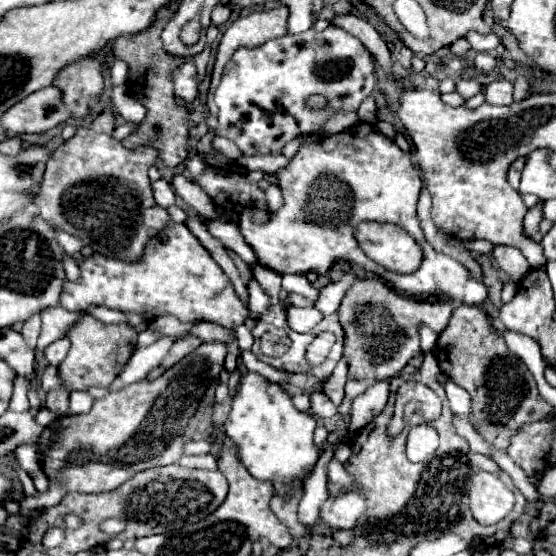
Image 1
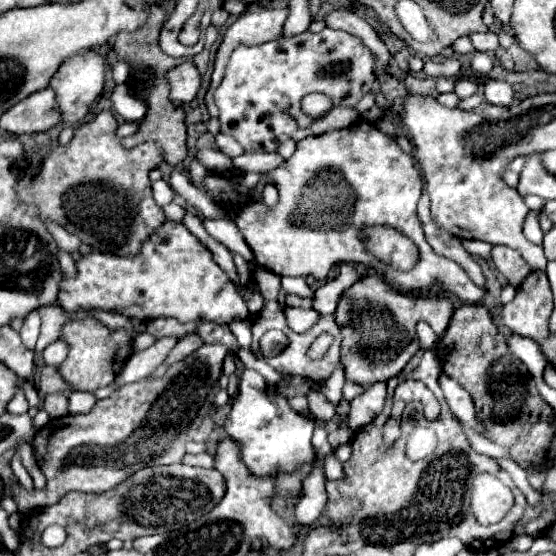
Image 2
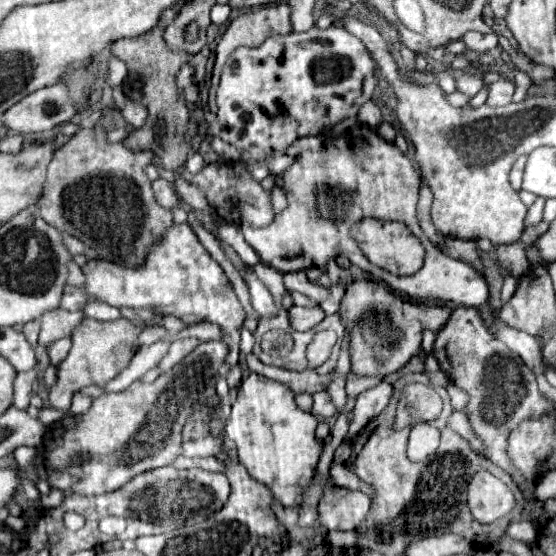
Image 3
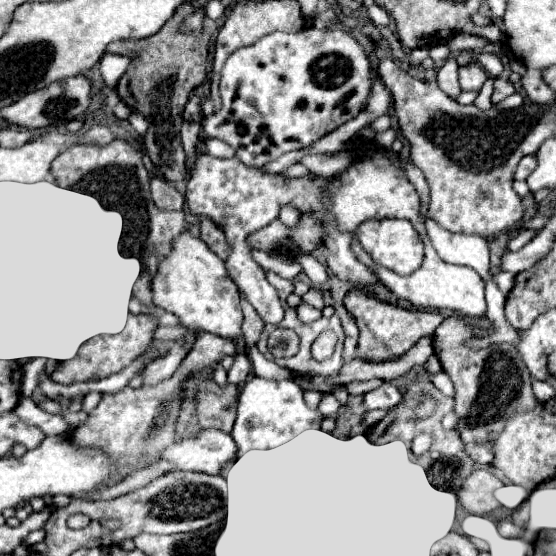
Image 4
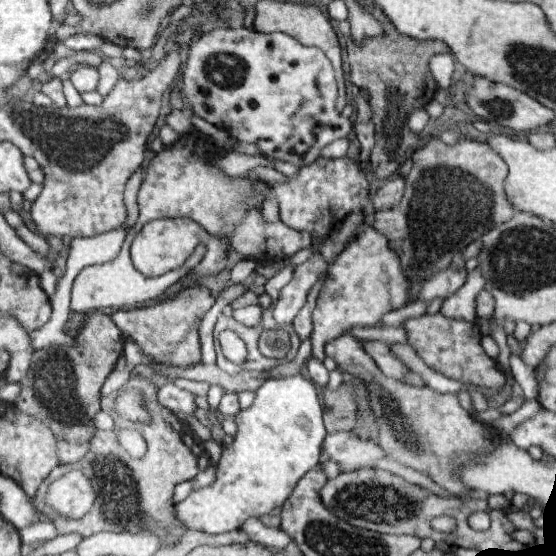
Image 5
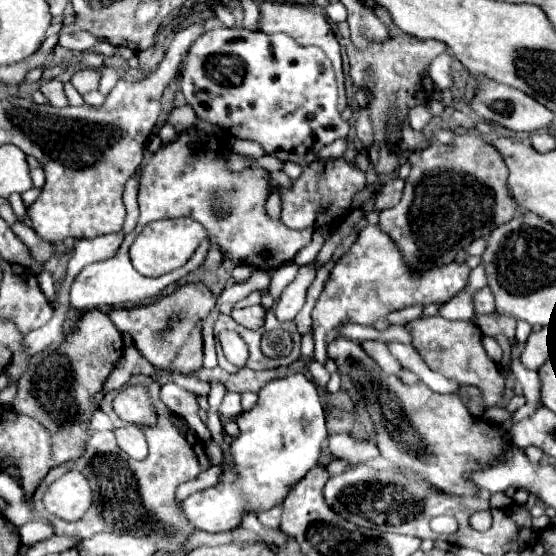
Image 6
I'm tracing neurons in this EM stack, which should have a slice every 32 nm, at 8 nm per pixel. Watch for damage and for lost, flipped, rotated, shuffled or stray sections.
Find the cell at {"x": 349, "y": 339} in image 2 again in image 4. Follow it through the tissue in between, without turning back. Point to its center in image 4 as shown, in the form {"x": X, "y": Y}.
{"x": 388, "y": 332}

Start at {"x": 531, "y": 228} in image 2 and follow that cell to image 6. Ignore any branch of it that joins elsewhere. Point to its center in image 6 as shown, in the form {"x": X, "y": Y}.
{"x": 17, "y": 206}

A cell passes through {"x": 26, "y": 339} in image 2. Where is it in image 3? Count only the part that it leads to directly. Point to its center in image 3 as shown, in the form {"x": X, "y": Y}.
{"x": 32, "y": 330}

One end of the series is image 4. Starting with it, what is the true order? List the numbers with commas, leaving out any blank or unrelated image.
4, 5, 6, 3, 1, 2

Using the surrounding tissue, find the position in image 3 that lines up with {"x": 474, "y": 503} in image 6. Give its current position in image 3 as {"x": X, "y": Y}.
{"x": 81, "y": 503}

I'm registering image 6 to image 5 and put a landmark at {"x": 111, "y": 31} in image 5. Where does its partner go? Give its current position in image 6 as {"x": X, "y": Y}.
{"x": 111, "y": 31}

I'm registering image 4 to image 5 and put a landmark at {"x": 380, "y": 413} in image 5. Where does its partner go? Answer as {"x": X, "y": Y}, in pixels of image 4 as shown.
{"x": 175, "y": 413}

